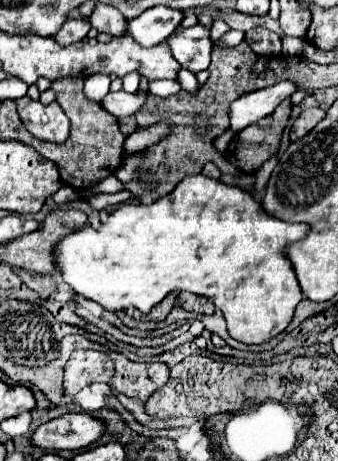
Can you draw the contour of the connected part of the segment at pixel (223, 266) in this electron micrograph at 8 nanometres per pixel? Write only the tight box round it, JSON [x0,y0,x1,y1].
[55,175,309,345]

